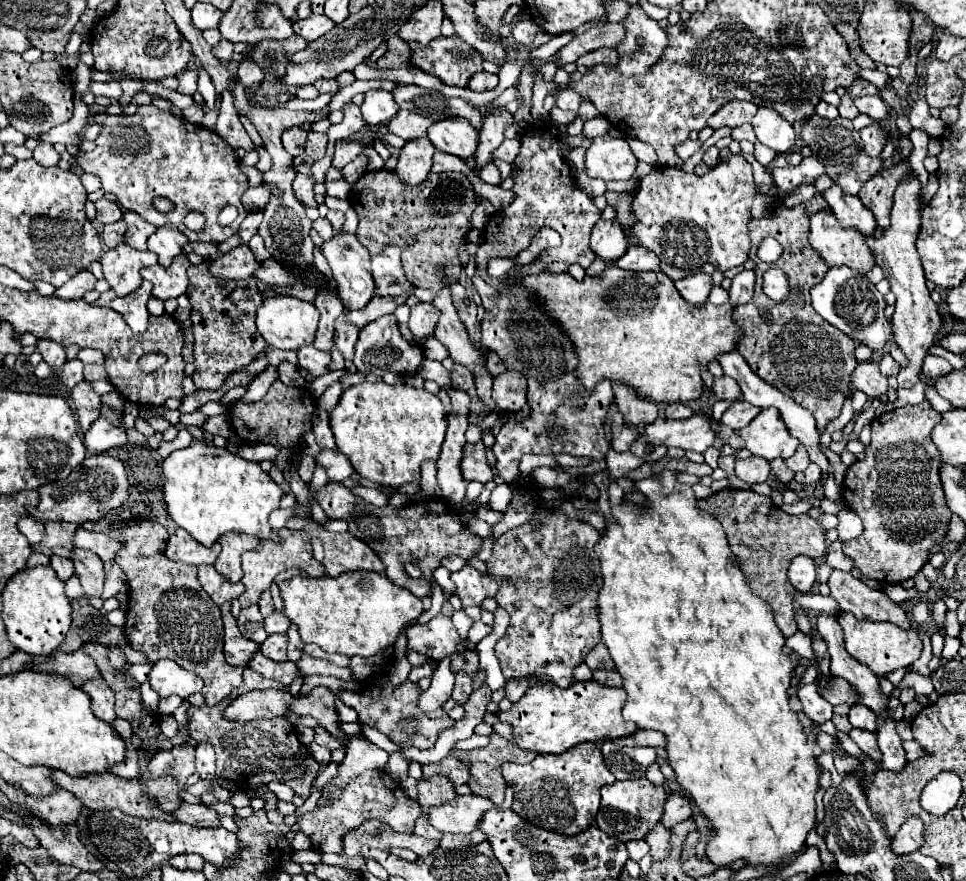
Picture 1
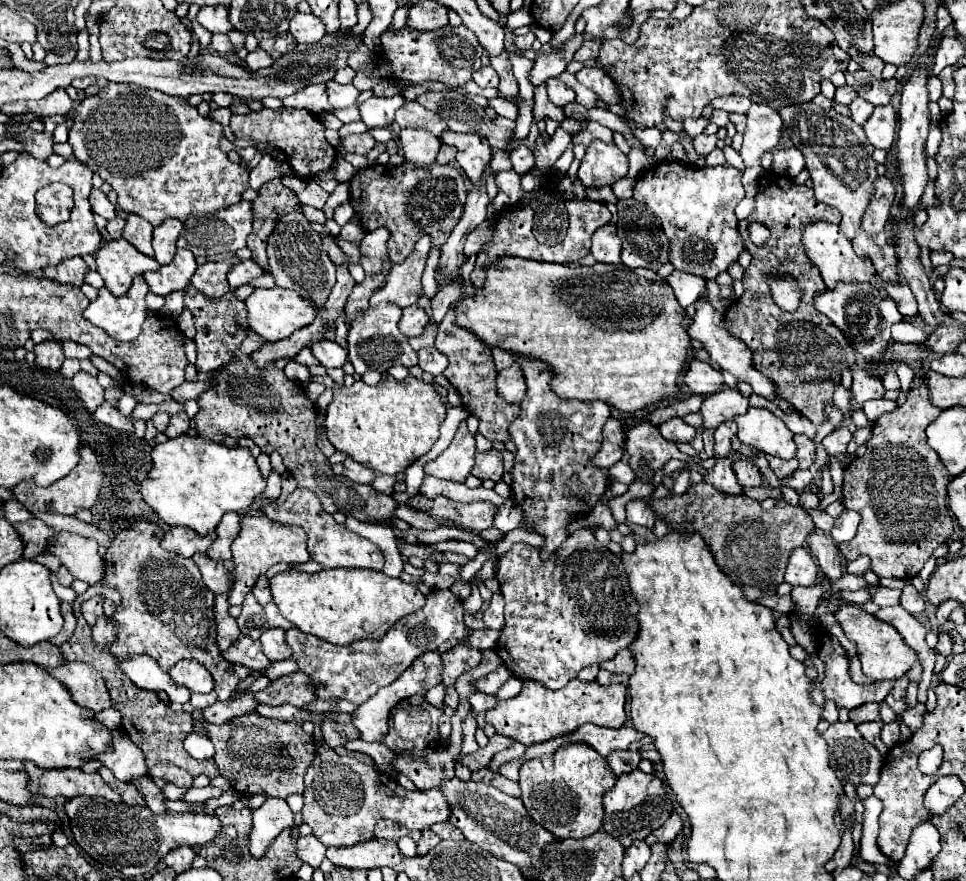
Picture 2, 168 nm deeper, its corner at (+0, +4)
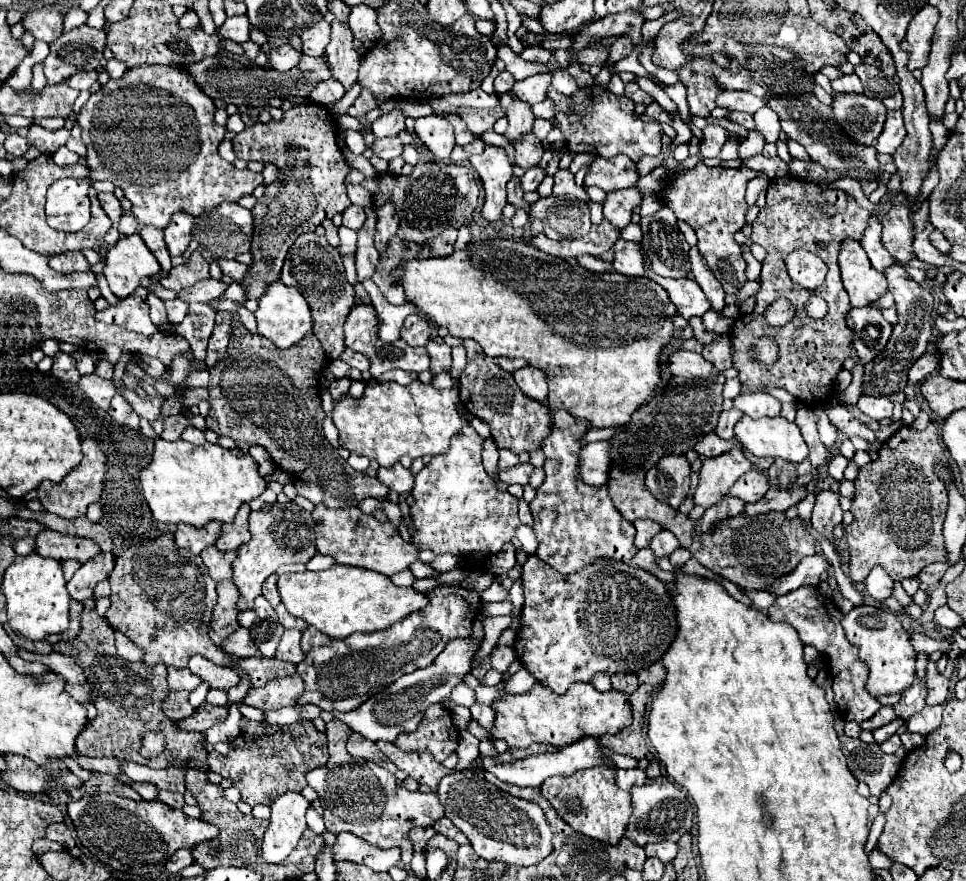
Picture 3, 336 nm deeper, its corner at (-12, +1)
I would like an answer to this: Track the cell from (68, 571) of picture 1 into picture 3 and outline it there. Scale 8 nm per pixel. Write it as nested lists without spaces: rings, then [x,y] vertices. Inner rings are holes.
[[[111,554],[111,562],[105,556],[95,556],[85,566],[81,566],[73,574],[73,578],[67,582],[67,590],[69,590],[71,598],[77,600],[77,602],[85,602],[85,600],[93,598],[93,588],[101,580],[109,578],[113,566],[115,566],[115,556],[113,554]]]

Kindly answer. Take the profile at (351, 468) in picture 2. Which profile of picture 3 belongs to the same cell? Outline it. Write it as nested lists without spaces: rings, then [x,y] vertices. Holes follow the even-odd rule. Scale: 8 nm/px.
[[[401,462],[393,464],[391,468],[379,468],[379,476],[377,476],[387,488],[397,490],[397,494],[405,494],[411,492],[413,488],[413,474],[411,470],[407,470]]]

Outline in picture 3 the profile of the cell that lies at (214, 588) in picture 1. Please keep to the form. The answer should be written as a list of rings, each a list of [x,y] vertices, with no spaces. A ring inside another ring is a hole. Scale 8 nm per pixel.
[[[213,544],[207,546],[203,552],[201,552],[201,558],[209,570],[209,576],[215,580],[215,582],[221,582],[221,580],[229,580],[231,578],[231,564],[235,560],[235,552],[223,552],[223,550],[217,550]]]

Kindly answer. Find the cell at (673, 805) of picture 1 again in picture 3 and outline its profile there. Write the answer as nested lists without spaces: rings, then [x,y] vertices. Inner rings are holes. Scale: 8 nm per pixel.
[[[661,842],[661,844],[647,844],[645,846],[647,856],[657,856],[661,862],[671,862],[677,854],[675,842]]]

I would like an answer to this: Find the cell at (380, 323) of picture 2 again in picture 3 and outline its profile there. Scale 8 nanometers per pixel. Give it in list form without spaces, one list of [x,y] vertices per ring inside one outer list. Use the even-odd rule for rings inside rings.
[[[355,306],[351,308],[349,316],[347,316],[347,322],[345,322],[345,346],[355,350],[355,352],[361,352],[369,358],[371,362],[371,374],[375,378],[379,378],[383,372],[387,370],[393,370],[393,368],[401,368],[401,370],[411,370],[411,372],[423,372],[423,370],[429,370],[429,354],[425,352],[425,348],[413,348],[413,346],[407,346],[403,340],[397,340],[393,344],[385,344],[377,338],[375,334],[375,308],[373,306]]]

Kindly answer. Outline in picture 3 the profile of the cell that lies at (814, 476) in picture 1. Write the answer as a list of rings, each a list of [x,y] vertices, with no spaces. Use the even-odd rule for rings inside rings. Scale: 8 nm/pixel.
[[[769,488],[765,498],[761,498],[755,504],[745,504],[743,514],[745,516],[757,516],[757,514],[765,514],[765,512],[785,512],[789,506],[799,504],[805,498],[805,488],[799,490],[779,490],[779,488]]]

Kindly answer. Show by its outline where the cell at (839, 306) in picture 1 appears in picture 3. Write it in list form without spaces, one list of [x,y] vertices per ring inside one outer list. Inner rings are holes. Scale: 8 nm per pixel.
[[[873,306],[851,308],[847,316],[847,326],[853,330],[853,348],[855,354],[867,362],[871,362],[881,348],[885,348],[893,326],[883,318],[881,310]]]

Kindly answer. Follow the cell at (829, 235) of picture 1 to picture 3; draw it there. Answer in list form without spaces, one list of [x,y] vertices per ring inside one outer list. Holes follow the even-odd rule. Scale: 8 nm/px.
[[[845,240],[845,244],[841,246],[841,252],[839,252],[839,268],[841,268],[841,280],[843,280],[843,286],[851,298],[851,306],[867,306],[871,302],[875,302],[877,298],[881,298],[885,292],[887,292],[887,280],[881,272],[877,272],[871,264],[869,264],[869,258],[865,256],[865,250],[861,248],[859,242],[855,240]]]

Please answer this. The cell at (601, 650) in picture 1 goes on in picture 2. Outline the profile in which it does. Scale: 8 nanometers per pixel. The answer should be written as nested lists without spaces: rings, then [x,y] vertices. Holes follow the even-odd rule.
[[[621,649],[613,659],[603,661],[599,667],[601,667],[601,669],[607,669],[607,671],[611,671],[611,673],[627,673],[627,675],[631,675],[635,665],[633,665],[633,659],[631,659],[629,649]]]

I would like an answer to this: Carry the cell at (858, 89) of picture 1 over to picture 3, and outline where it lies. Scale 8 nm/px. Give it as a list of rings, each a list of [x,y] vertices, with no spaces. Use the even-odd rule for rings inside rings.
[[[865,62],[855,66],[855,74],[863,82],[865,96],[881,100],[887,106],[887,110],[899,110],[903,106],[903,96],[893,78],[881,76],[881,70],[877,70]]]

